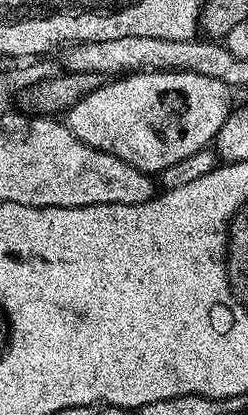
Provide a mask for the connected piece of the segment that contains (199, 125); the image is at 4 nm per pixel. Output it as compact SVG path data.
M187 70L131 72L107 81L101 88L97 88L97 92L89 92L89 96L77 100L77 104L66 111L65 124L85 144L101 152L109 152L133 164L133 168L155 176L159 171L169 168L169 164L177 164L185 160L185 156L193 156L193 152L214 143L215 133L231 115L231 94L232 87L221 80L190 74Z

